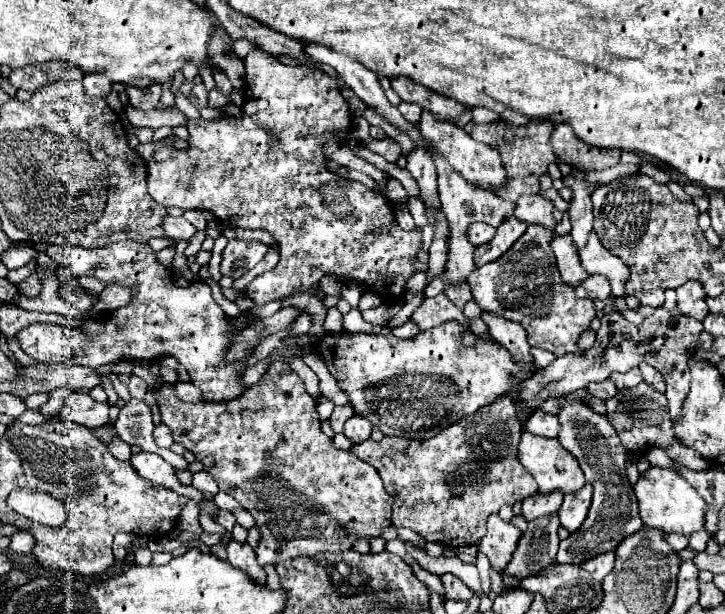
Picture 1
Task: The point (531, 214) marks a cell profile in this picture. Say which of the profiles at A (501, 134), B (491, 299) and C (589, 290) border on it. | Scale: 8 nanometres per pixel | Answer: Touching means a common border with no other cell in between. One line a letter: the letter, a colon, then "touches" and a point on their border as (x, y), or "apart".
A: touches (525, 194)
B: touches (541, 225)
C: apart

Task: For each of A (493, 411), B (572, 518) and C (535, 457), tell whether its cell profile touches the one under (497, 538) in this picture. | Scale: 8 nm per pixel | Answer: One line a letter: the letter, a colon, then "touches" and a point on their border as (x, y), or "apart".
A: touches (485, 526)
B: apart
C: apart

